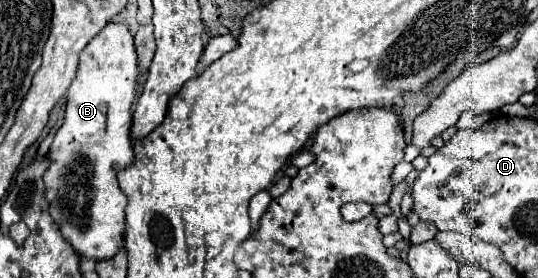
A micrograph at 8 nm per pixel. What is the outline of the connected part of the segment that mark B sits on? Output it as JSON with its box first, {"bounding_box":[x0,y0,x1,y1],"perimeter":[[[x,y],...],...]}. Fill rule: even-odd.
{"bounding_box":[45,23,139,259],"perimeter":[[[109,23],[81,53],[77,75],[67,91],[65,121],[55,135],[51,145],[51,167],[45,173],[45,199],[51,205],[51,215],[63,237],[75,247],[81,257],[111,259],[121,249],[121,239],[125,233],[125,205],[127,199],[119,189],[117,175],[133,161],[133,141],[129,137],[131,129],[131,105],[135,99],[135,87],[139,79],[137,53],[131,31],[121,23]]]}

